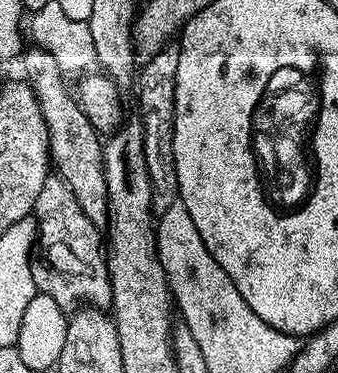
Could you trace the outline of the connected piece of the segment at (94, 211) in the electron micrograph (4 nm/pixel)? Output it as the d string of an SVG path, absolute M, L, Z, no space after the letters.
M33 45L31 49L25 49L19 55L18 62L24 65L23 77L31 86L40 105L42 116L46 120L51 165L59 178L70 187L70 192L74 192L74 197L81 205L82 212L86 212L86 217L98 228L107 227L108 189L104 171L102 136L82 112L73 91L72 94L68 91L68 86L64 83L66 74L60 69L58 60L54 60L54 56L50 56L38 45Z

